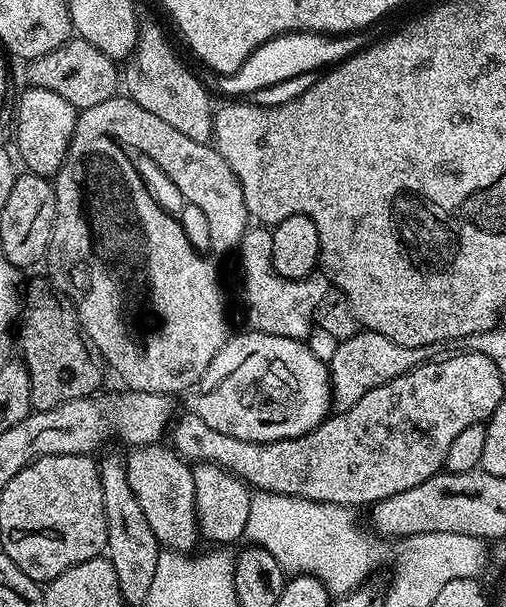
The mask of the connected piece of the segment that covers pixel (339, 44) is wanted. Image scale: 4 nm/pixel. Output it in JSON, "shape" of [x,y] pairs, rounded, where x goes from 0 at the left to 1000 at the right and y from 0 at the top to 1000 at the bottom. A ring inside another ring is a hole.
{"shape":[[[721,46],[670,59],[619,54],[615,49],[559,54],[555,59],[528,66],[524,72],[496,86],[492,96],[468,117],[435,125],[431,129],[433,143],[449,157],[480,157],[484,160],[516,145],[583,127],[583,124],[660,109],[735,72],[733,53],[731,46]]]}

